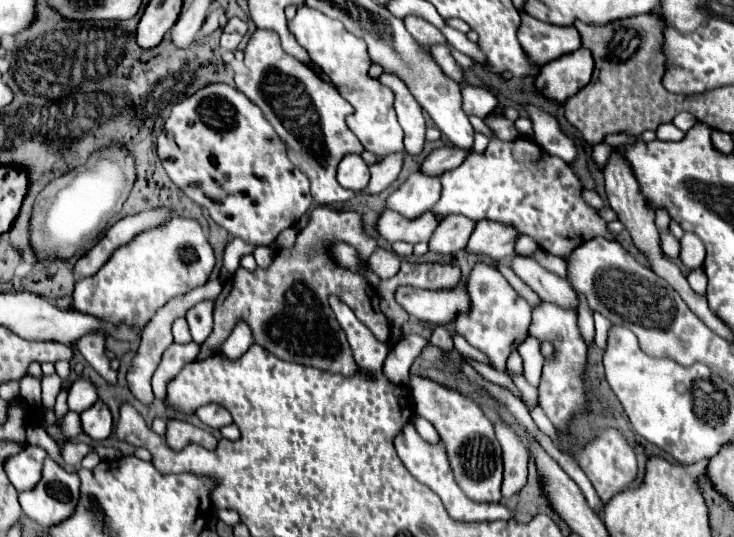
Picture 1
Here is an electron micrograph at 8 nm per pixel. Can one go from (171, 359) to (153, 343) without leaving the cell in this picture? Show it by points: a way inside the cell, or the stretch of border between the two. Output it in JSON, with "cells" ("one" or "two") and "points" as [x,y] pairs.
{"cells":"two","points":[[155,397],[151,387],[152,376],[154,375],[154,372],[156,371],[158,364],[160,363],[162,354],[174,342]]}

